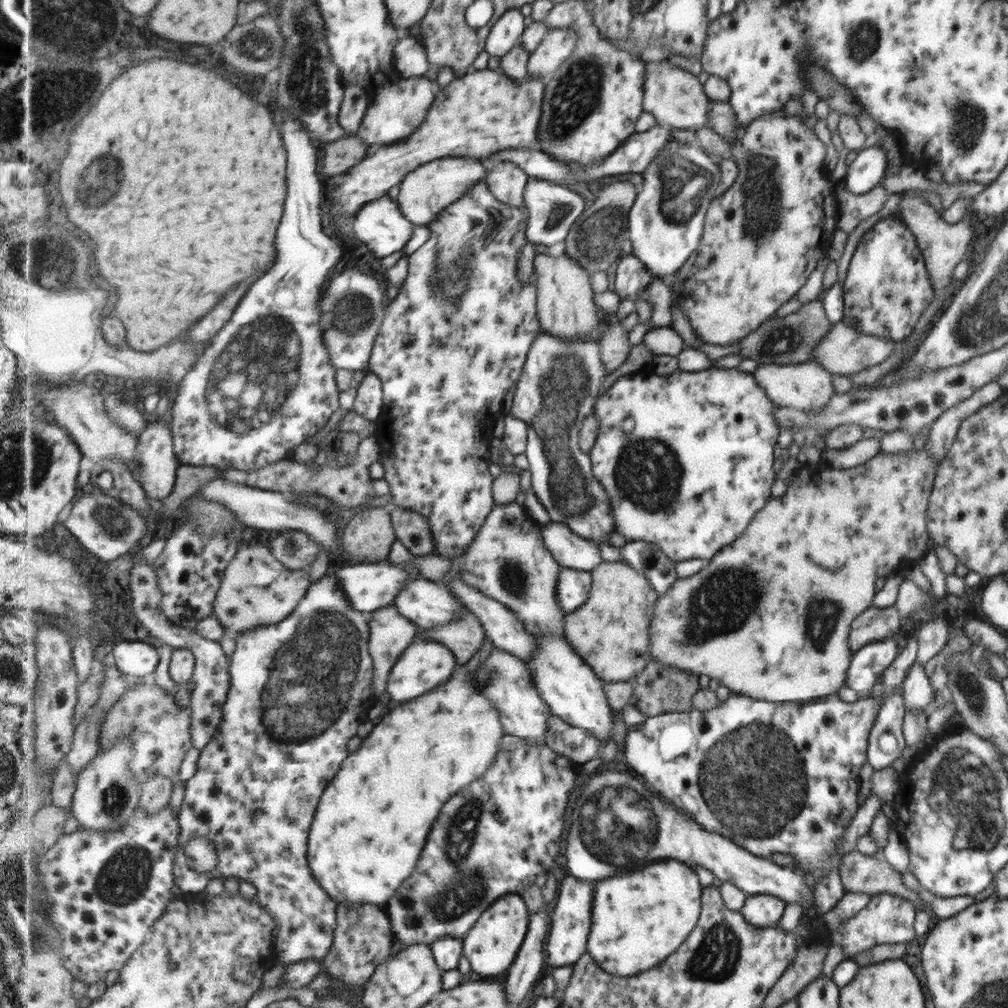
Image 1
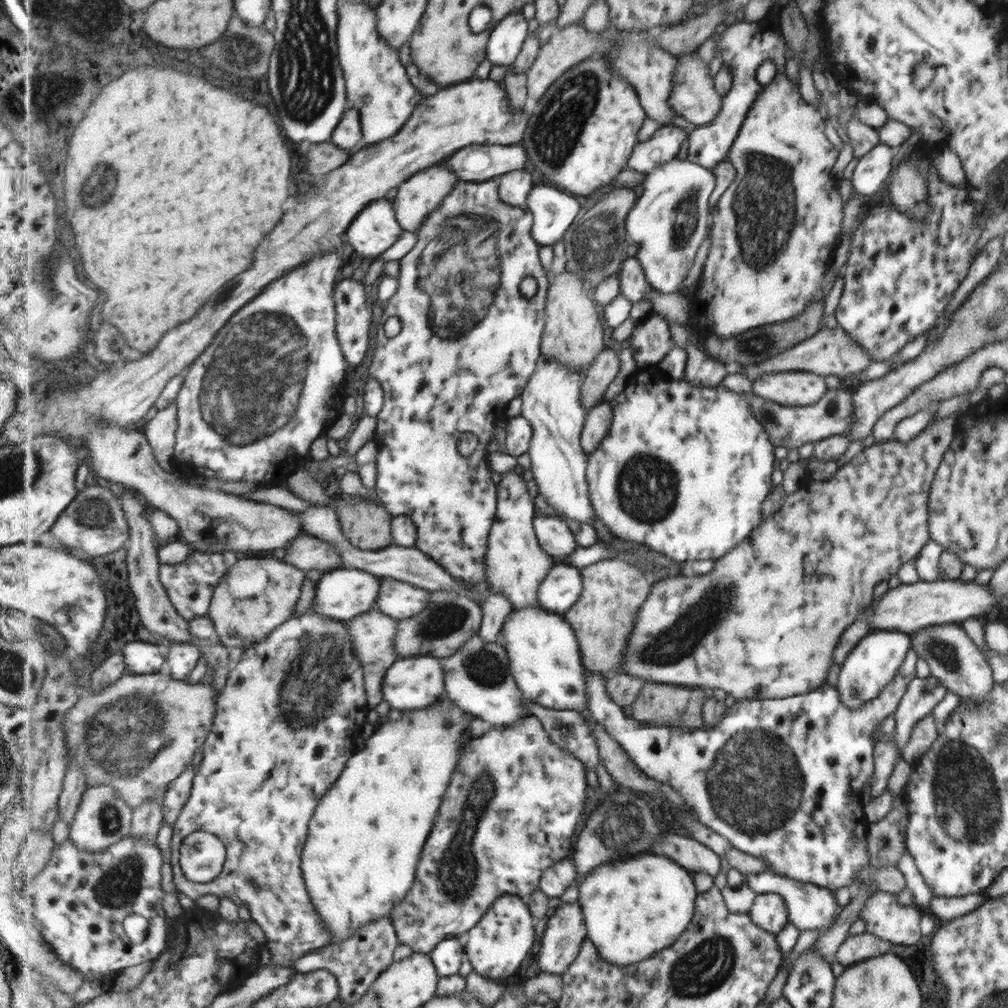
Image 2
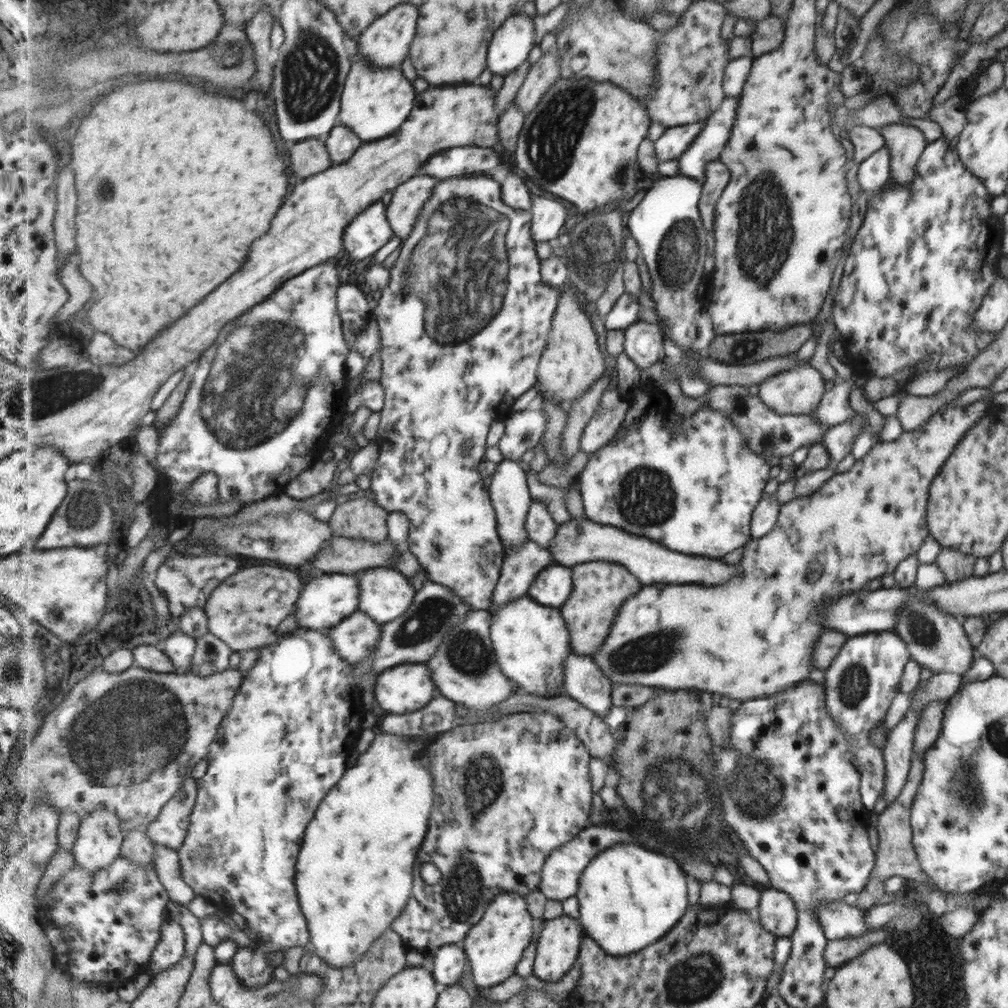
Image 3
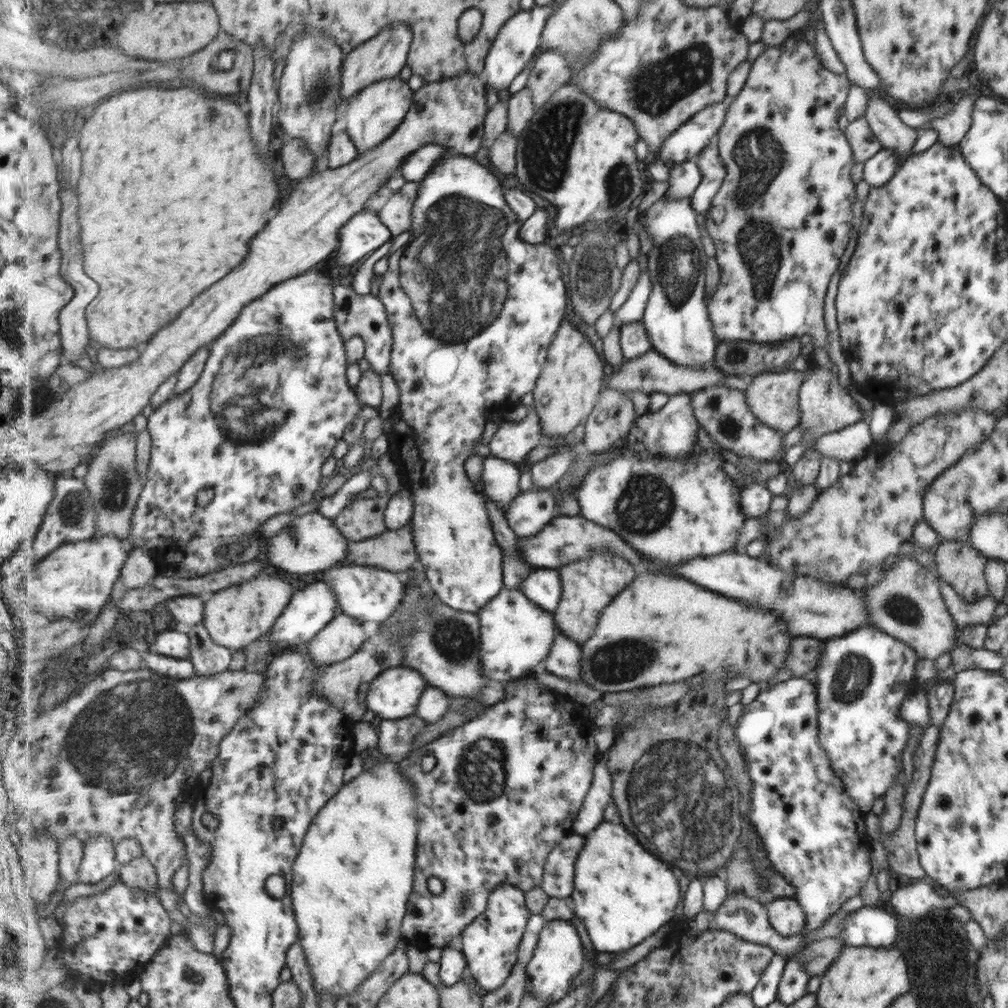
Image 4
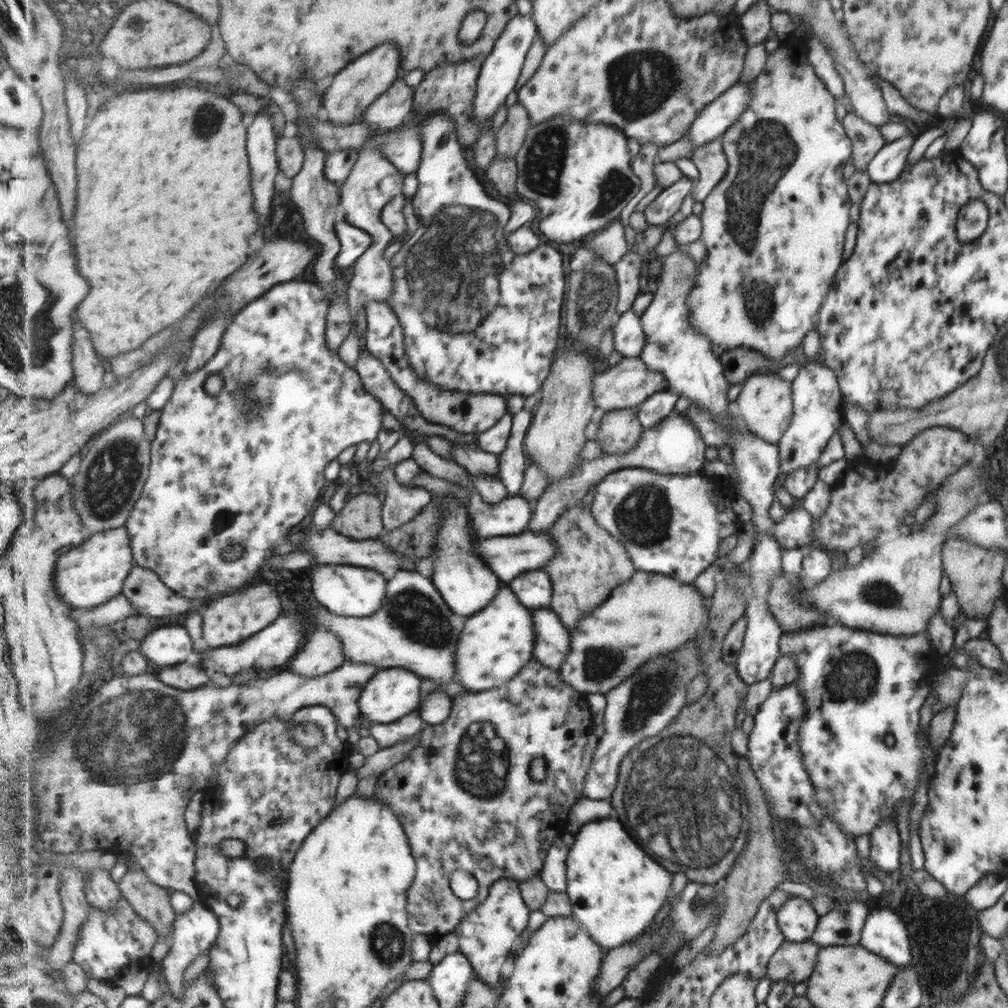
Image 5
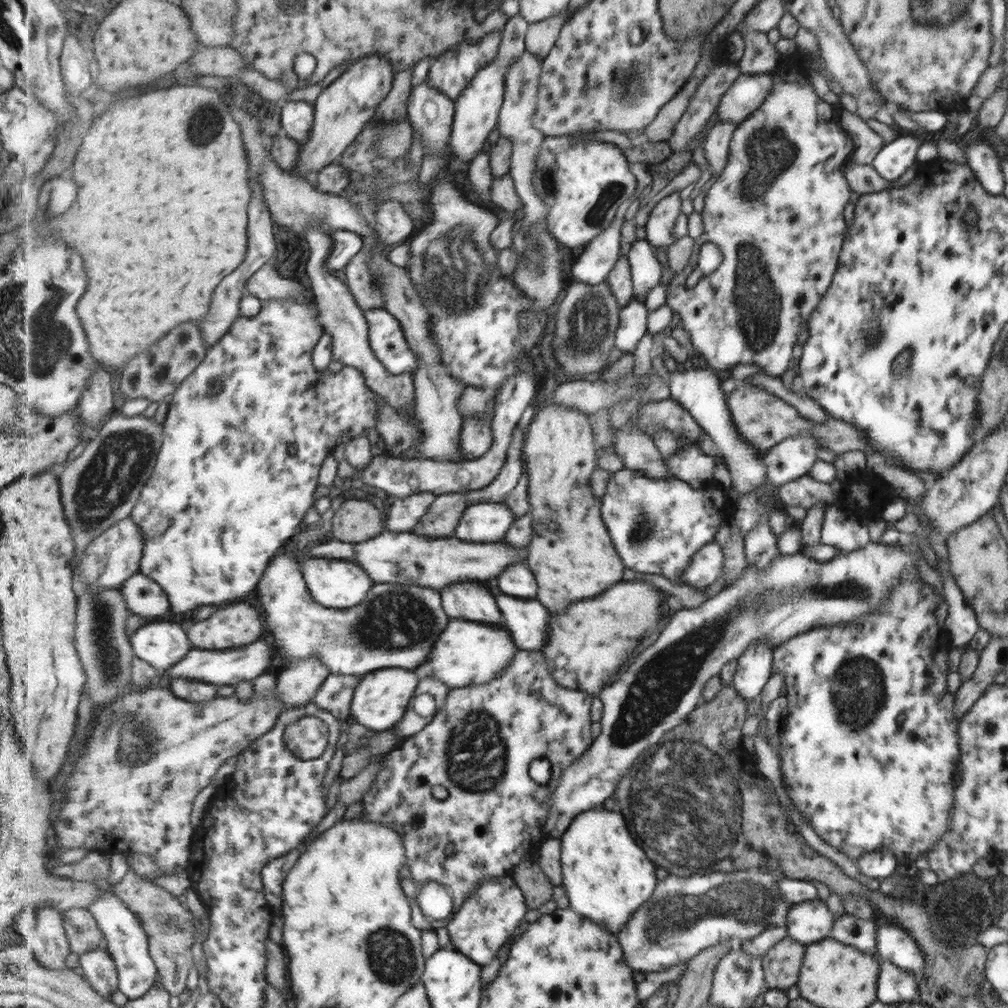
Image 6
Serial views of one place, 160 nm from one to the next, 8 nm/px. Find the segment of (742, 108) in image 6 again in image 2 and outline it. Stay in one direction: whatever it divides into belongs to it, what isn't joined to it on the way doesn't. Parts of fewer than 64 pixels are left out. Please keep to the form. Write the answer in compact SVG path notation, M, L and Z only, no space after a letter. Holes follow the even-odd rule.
M672 124L661 126L651 140L639 142L628 167L644 174L648 173L673 160L685 140L688 140L688 134L683 128Z

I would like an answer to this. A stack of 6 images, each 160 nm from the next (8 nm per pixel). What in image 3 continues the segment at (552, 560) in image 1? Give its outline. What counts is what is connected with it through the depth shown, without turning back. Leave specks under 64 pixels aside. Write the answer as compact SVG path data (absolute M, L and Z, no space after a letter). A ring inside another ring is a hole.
M503 459L498 464L497 471L495 471L495 474L491 477L488 490L490 491L491 499L494 502L494 508L498 515L498 533L502 539L502 543L506 547L505 552L507 552L507 546L519 546L530 540L526 529L526 522L533 499L529 489L528 472L525 472L525 470L519 466L518 461Z

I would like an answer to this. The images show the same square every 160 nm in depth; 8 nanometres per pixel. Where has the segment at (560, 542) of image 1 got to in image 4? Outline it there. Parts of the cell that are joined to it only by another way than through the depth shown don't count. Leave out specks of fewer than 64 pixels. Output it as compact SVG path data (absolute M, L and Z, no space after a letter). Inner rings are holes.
M553 489L523 491L506 512L511 528L522 538L537 536L556 516Z

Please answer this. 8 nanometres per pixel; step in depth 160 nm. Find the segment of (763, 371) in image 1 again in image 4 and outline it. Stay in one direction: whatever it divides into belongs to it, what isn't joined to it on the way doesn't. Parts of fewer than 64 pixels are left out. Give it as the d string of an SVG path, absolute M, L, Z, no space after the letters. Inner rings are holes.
M788 371L776 373L758 373L747 379L744 395L752 415L771 430L779 430L783 434L789 432L799 422L798 392L804 381L805 371Z

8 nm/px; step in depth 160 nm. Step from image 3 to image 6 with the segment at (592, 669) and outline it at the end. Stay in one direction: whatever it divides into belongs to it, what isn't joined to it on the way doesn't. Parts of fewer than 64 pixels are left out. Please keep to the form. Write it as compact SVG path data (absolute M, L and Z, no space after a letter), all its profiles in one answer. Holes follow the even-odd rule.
M496 595L515 644L520 650L541 651L550 638L552 612L537 598Z

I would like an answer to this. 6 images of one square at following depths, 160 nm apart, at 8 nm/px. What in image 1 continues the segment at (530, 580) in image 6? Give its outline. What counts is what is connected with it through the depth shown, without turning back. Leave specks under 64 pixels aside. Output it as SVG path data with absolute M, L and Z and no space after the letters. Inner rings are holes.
M562 568L558 579L558 601L566 614L571 614L586 604L592 582L591 572Z

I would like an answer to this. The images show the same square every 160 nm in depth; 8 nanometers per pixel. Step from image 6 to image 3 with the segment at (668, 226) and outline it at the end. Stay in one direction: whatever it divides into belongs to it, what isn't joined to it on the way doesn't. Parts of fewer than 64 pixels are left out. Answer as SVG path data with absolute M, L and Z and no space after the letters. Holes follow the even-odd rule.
M725 98L707 117L687 150L680 156L679 175L704 181L706 164L718 160L726 141L730 138L734 118L737 116L738 98Z

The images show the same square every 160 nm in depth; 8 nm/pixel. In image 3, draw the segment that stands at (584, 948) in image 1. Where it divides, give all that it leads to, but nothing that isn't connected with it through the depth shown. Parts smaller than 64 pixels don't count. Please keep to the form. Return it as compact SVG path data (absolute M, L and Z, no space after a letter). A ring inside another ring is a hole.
M571 916L547 921L538 942L534 976L541 982L561 982L578 962L582 930L579 920Z

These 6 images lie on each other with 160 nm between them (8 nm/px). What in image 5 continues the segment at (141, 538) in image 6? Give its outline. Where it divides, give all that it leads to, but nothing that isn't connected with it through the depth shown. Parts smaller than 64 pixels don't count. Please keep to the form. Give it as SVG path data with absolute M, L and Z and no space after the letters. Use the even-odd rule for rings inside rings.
M126 526L95 533L95 536L87 538L82 545L71 550L71 554L63 554L63 558L59 558L58 594L61 594L62 600L73 608L90 610L105 604L122 593L135 563L132 542Z

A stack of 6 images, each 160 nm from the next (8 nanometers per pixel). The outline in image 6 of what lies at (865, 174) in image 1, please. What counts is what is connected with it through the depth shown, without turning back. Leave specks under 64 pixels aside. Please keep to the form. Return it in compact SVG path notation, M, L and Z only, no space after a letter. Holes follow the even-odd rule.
M911 136L896 137L879 149L870 165L881 178L895 180L913 164L919 144L921 142Z

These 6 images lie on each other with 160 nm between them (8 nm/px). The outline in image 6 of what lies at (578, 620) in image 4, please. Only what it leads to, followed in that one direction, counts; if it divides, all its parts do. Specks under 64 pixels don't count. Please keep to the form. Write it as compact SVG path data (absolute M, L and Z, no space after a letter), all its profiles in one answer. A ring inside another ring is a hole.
M550 403L535 415L525 435L524 455L530 478L529 502L535 528L533 542L529 544L529 566L531 570L535 570L535 576L539 580L538 599L552 613L565 612L565 606L595 598L613 584L631 577L626 564L623 563L622 555L617 554L613 539L603 522L602 499L596 498L591 492L591 476L598 470L598 448L591 428L591 419L592 416L579 409Z

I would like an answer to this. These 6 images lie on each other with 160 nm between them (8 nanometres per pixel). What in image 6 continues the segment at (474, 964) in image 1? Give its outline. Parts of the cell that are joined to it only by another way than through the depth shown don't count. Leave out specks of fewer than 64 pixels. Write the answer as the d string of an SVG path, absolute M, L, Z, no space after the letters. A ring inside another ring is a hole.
M507 874L485 879L476 892L465 901L461 910L454 912L449 919L446 929L450 937L450 947L466 954L480 965L487 965L495 960L507 938L513 936L513 932L520 932L521 921L527 911L526 895L513 876Z

